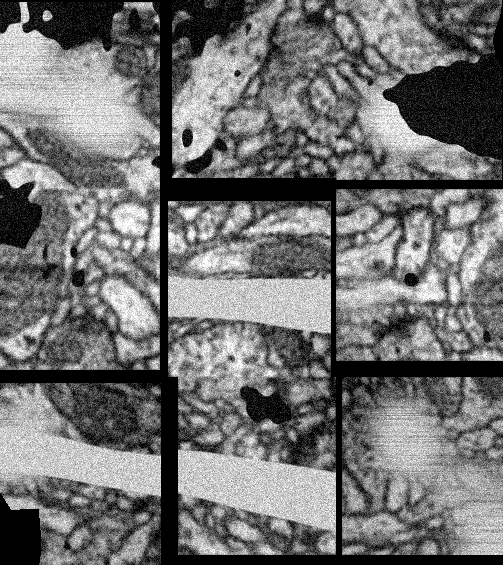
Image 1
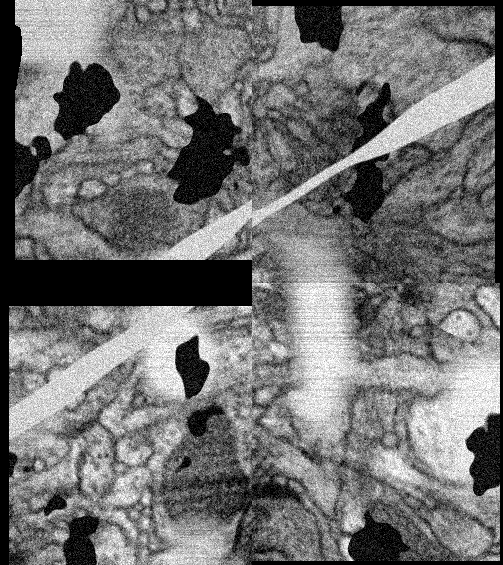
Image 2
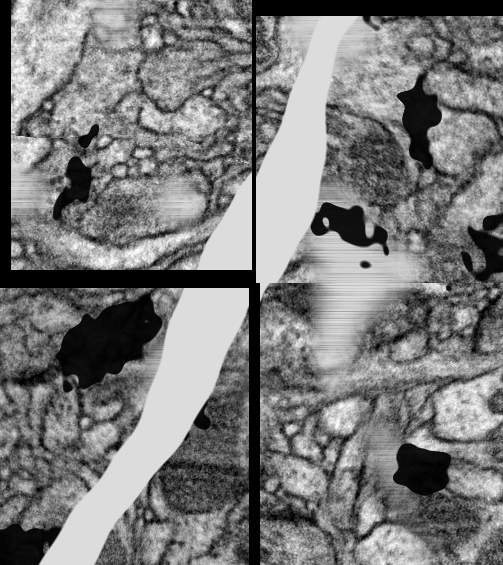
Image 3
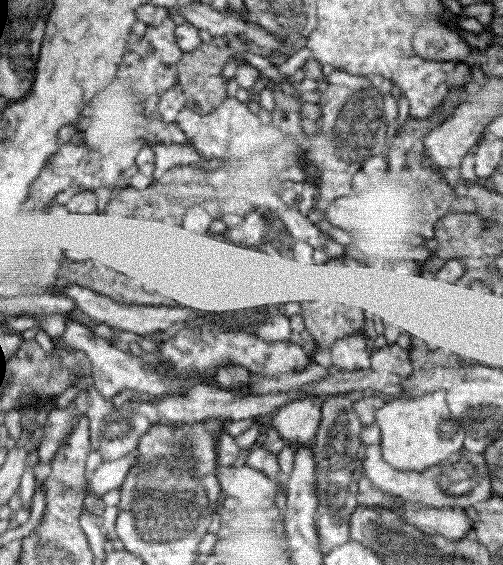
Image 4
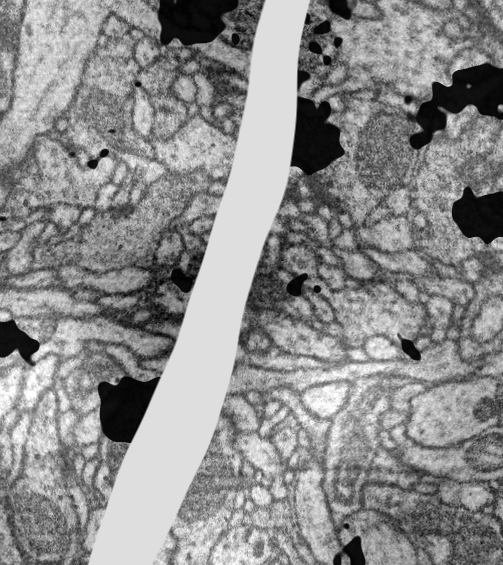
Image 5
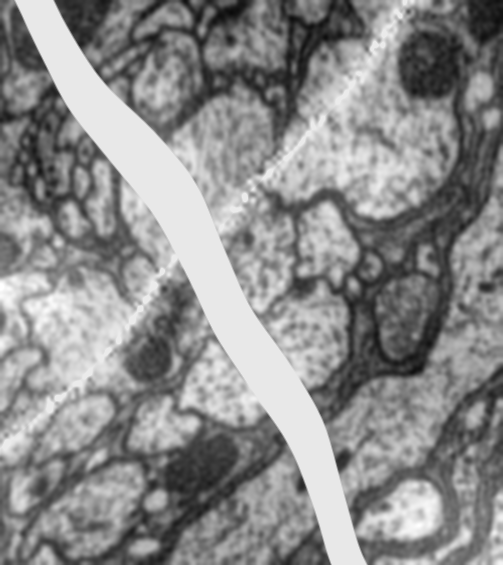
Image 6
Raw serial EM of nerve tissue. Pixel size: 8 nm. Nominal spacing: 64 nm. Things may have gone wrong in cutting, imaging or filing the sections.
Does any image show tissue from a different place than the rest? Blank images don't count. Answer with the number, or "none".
6

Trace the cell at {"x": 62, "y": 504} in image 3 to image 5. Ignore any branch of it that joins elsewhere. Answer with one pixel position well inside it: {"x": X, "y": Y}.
{"x": 45, "y": 514}

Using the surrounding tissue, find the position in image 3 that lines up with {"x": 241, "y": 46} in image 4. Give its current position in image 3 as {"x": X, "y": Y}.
{"x": 207, "y": 49}

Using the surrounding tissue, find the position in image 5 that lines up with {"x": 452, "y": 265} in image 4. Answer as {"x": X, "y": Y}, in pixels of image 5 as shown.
{"x": 493, "y": 309}

